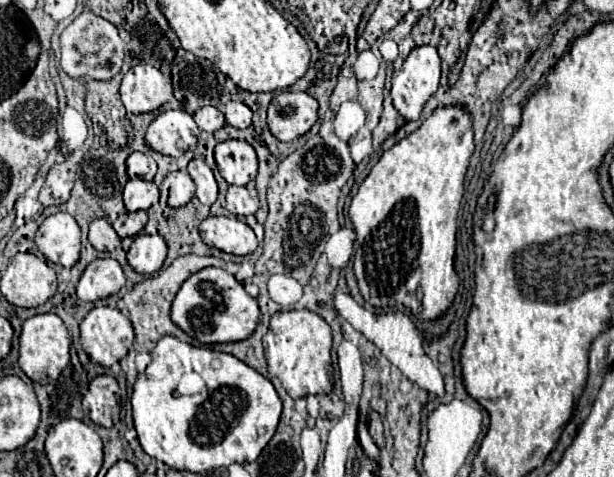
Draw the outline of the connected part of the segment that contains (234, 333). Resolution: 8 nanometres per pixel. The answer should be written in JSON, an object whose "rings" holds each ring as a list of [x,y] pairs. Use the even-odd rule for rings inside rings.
{"rings":[[[206,267],[190,275],[176,293],[176,299],[170,307],[170,319],[186,335],[204,345],[234,343],[250,337],[258,325],[258,317],[258,301],[244,291],[242,283],[218,267]]]}

